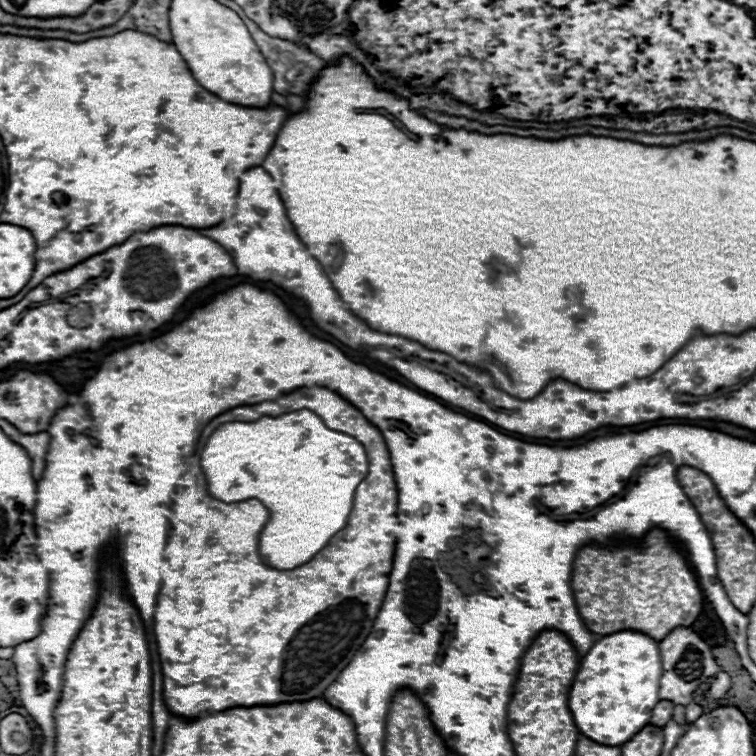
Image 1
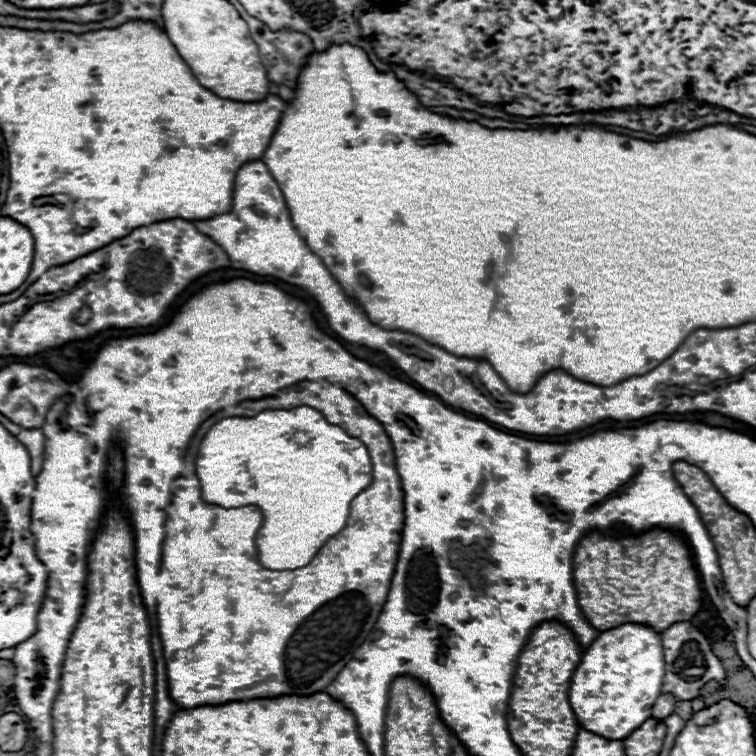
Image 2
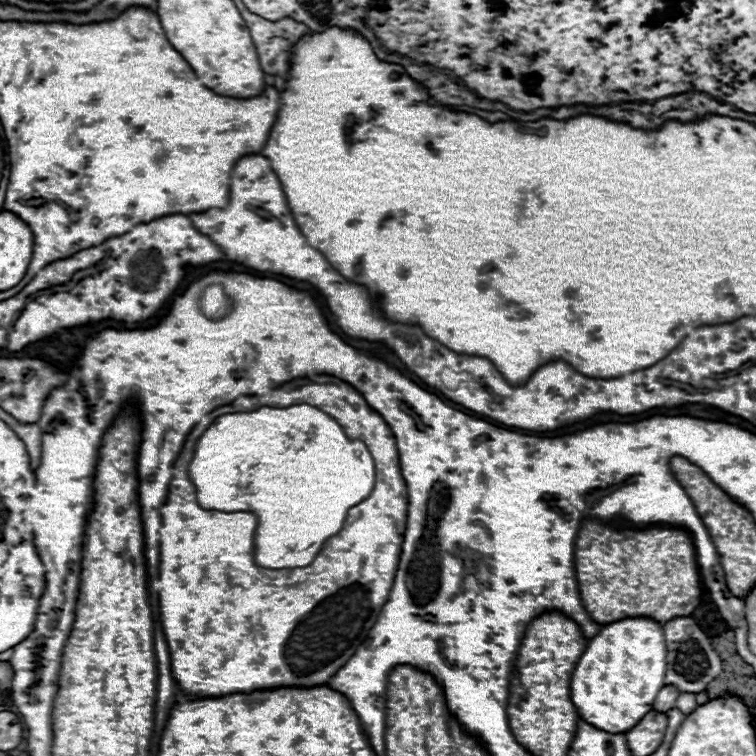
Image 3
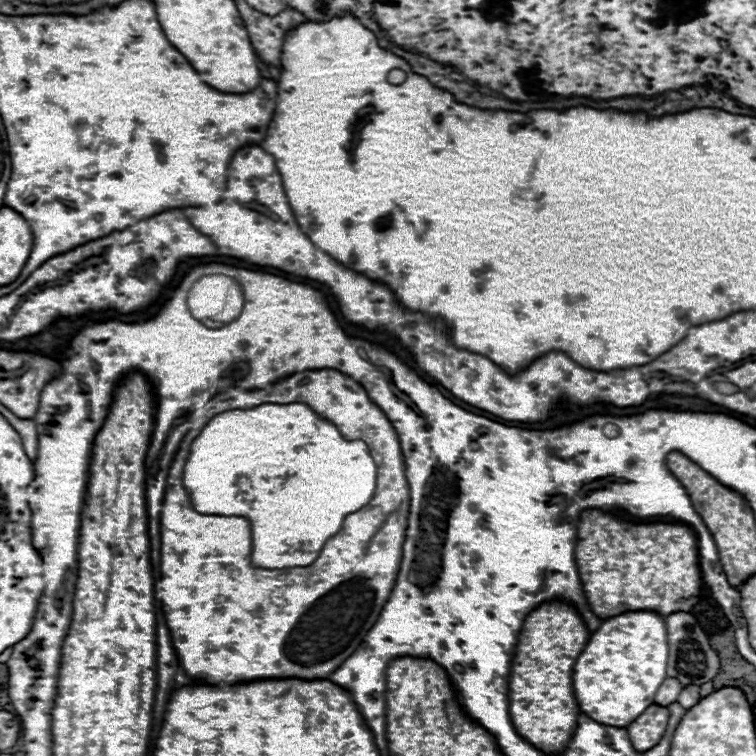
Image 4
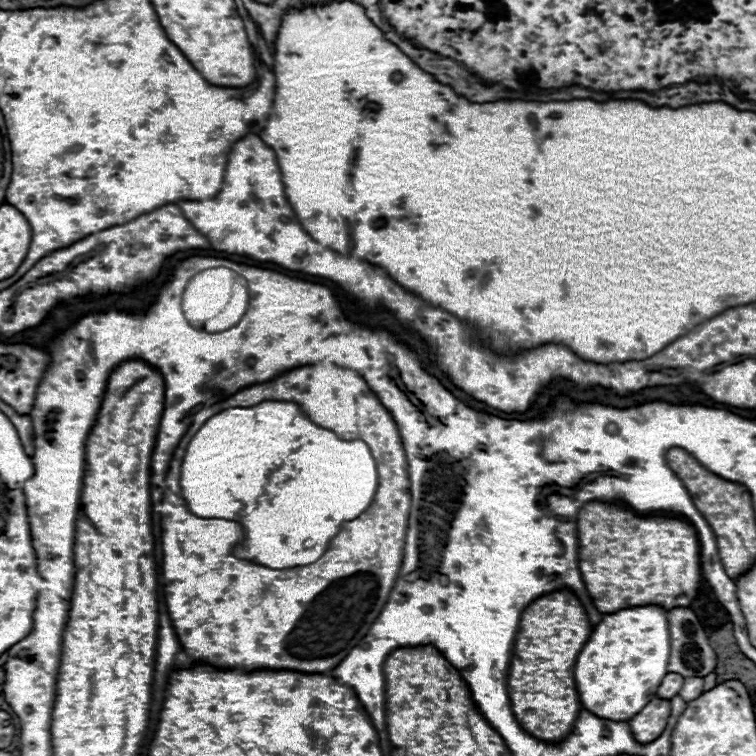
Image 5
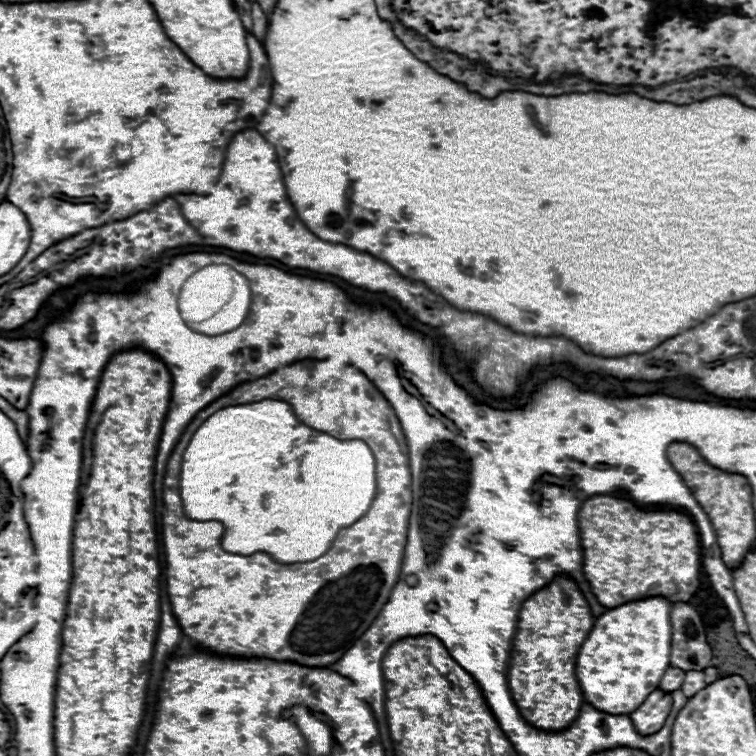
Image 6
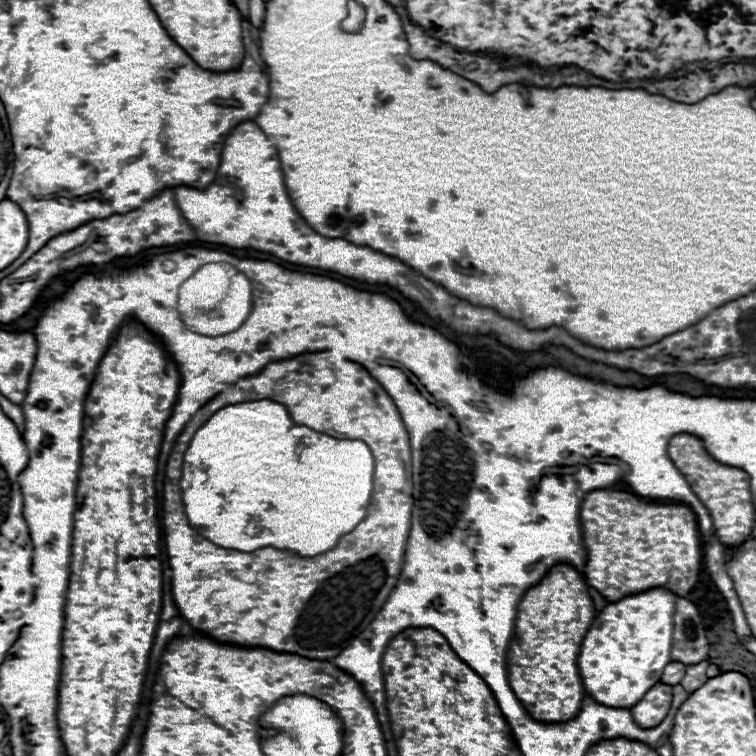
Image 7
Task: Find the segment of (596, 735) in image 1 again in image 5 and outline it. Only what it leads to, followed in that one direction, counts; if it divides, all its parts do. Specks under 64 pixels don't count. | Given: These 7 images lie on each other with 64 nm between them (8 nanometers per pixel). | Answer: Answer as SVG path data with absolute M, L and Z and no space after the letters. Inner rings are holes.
M646 604L604 614L580 650L574 666L582 706L600 718L630 720L652 700L662 678L668 674L668 656L668 610L662 606Z

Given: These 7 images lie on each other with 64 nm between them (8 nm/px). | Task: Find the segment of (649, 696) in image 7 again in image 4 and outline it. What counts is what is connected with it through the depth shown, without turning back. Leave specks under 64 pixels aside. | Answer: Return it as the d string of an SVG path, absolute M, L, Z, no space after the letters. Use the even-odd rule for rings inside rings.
M652 704L652 708L648 708L648 712L644 712L644 716L636 720L636 724L628 726L630 742L634 744L634 748L644 752L656 746L664 736L666 722L668 722L668 708L660 708L658 704Z

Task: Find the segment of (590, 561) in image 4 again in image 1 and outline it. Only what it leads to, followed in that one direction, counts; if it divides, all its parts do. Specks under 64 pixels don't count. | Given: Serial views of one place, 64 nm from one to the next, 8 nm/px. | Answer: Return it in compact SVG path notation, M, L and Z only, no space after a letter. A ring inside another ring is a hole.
M660 528L648 532L640 544L580 548L574 558L572 590L586 628L600 636L632 628L662 640L678 626L692 626L704 600L686 556Z

